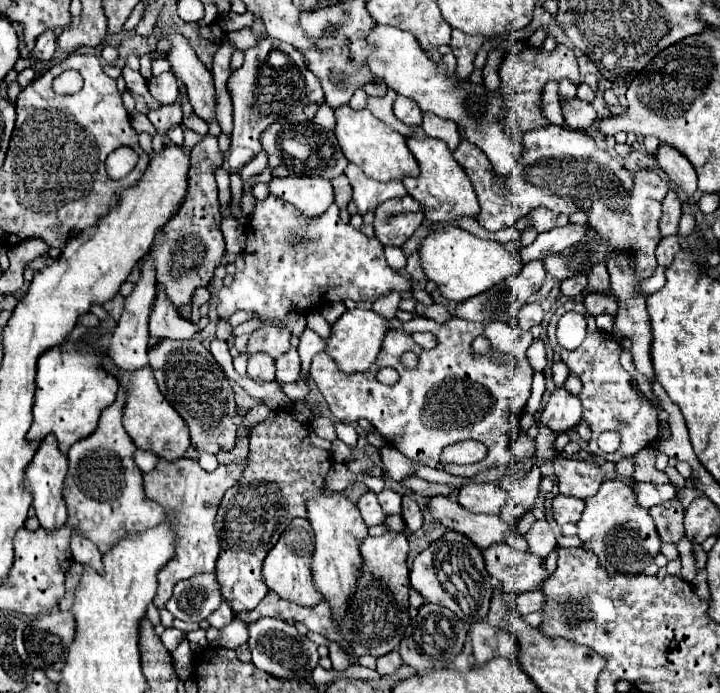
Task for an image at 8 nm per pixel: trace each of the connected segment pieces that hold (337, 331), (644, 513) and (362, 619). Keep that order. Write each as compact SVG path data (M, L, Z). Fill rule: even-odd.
M354 308L354 310L346 310L336 324L332 326L332 334L326 340L326 352L332 356L332 360L344 368L344 372L360 372L360 370L368 370L374 360L378 358L380 350L382 350L382 342L386 338L388 332L388 320L384 316L380 316L374 310L364 310L364 308Z
M622 480L602 482L598 494L586 500L586 508L576 526L584 548L600 556L602 566L608 572L642 574L644 568L652 564L652 558L658 554L662 544L658 540L658 532L654 532L654 520L650 520L648 510L634 504L634 492L630 492L630 484Z
M388 532L382 536L366 536L364 542L360 544L360 554L362 554L362 568L360 576L356 582L356 592L348 600L346 616L342 620L334 620L334 614L330 610L330 604L326 598L322 598L316 606L300 606L296 602L288 602L280 598L274 592L268 592L266 598L250 612L238 612L236 618L252 624L260 618L280 618L280 620L294 620L294 622L304 622L304 626L312 632L322 634L326 640L340 644L354 656L370 654L374 658L382 656L384 652L398 650L400 640L404 636L406 626L410 624L408 616L408 566L406 566L406 556L408 556L408 538L404 532Z

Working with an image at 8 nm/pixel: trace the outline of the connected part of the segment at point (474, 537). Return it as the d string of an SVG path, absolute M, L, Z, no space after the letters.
M434 496L430 510L440 524L462 532L482 550L504 542L508 532L516 532L516 528L508 526L500 514L474 514L448 496Z

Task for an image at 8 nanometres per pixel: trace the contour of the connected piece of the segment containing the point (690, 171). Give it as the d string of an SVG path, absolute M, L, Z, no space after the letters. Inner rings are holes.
M660 144L660 150L656 154L656 160L658 160L660 168L668 174L668 178L676 184L676 188L684 196L692 198L696 194L696 190L698 190L696 182L698 180L696 180L694 166L682 154L674 152L668 144Z

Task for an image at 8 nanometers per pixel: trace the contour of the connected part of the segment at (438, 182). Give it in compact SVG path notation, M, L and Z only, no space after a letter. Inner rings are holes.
M406 138L406 144L410 148L410 152L414 154L418 166L420 166L420 174L416 178L412 176L404 176L402 184L406 186L408 194L420 202L424 216L430 222L448 222L452 224L456 216L476 216L476 212L480 212L480 204L474 192L474 186L468 178L468 174L464 172L464 168L460 164L456 164L452 152L446 148L444 140L436 140L436 138Z

